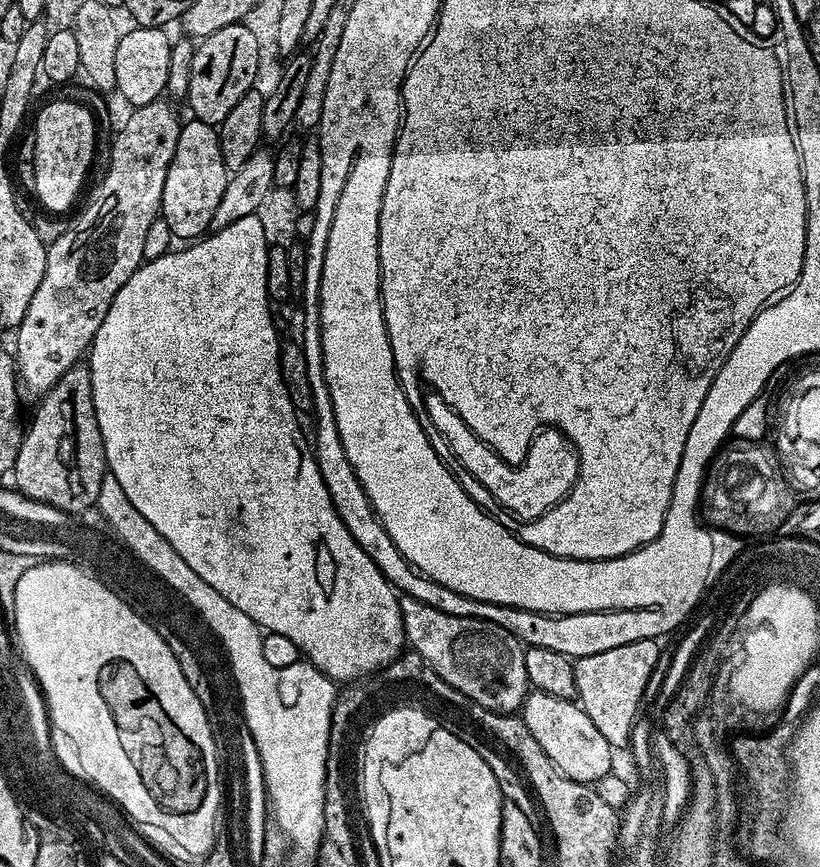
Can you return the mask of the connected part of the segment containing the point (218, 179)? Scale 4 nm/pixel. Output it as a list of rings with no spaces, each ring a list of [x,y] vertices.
[[[192,118],[181,127],[177,149],[170,162],[169,173],[162,191],[160,216],[170,226],[173,237],[180,242],[192,242],[209,231],[211,219],[222,199],[230,177],[223,164],[217,129],[211,124]]]

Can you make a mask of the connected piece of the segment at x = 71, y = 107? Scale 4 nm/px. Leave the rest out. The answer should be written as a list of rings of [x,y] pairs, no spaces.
[[[57,98],[36,116],[36,196],[52,212],[64,212],[90,176],[96,123],[81,104]]]

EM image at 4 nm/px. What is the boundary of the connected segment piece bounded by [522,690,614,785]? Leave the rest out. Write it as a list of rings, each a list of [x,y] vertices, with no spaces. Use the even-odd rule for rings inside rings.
[[[532,690],[524,699],[522,719],[530,730],[530,734],[538,738],[538,746],[542,746],[542,750],[550,754],[550,762],[554,762],[554,766],[558,766],[562,774],[583,784],[595,785],[597,780],[601,780],[613,771],[614,749],[606,742],[606,738],[602,738],[598,726],[590,722],[590,718],[579,703],[563,700],[539,690]]]

